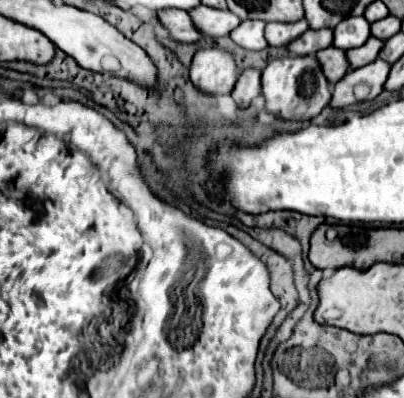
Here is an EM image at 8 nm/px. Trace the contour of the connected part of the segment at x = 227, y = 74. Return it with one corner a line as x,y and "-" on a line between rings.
199,50
191,62
191,82
203,94
229,94
237,82
237,66
229,52

